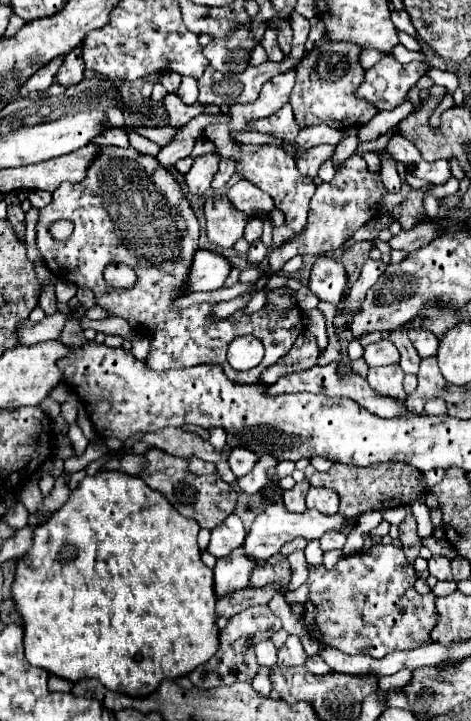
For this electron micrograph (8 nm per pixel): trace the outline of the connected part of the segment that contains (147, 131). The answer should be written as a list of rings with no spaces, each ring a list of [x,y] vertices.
[[[126,125],[126,131],[129,133],[134,131],[141,136],[152,140],[152,142],[156,142],[158,146],[164,146],[164,144],[168,144],[172,138],[174,138],[174,128],[170,128],[170,126],[143,126],[143,127],[132,127]]]

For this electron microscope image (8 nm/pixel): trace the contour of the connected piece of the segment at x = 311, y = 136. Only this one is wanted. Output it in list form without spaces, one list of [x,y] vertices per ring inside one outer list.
[[[310,126],[310,128],[304,128],[304,130],[300,130],[300,134],[296,138],[296,142],[302,148],[312,148],[312,146],[318,146],[318,144],[338,146],[340,140],[342,140],[342,132],[334,130],[330,126]]]

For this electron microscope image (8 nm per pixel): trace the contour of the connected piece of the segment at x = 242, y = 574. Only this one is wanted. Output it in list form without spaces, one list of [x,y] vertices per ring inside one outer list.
[[[244,548],[234,550],[234,554],[228,554],[226,558],[220,558],[214,568],[214,580],[216,580],[216,594],[224,596],[234,590],[242,590],[250,582],[250,572],[254,570],[256,560],[250,558]]]

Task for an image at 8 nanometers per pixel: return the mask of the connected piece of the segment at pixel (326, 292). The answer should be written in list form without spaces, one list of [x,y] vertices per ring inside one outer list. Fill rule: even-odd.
[[[318,256],[310,270],[308,288],[320,300],[338,304],[342,300],[342,290],[344,290],[346,282],[348,282],[348,278],[346,278],[344,266],[340,262],[336,262],[330,256]]]

